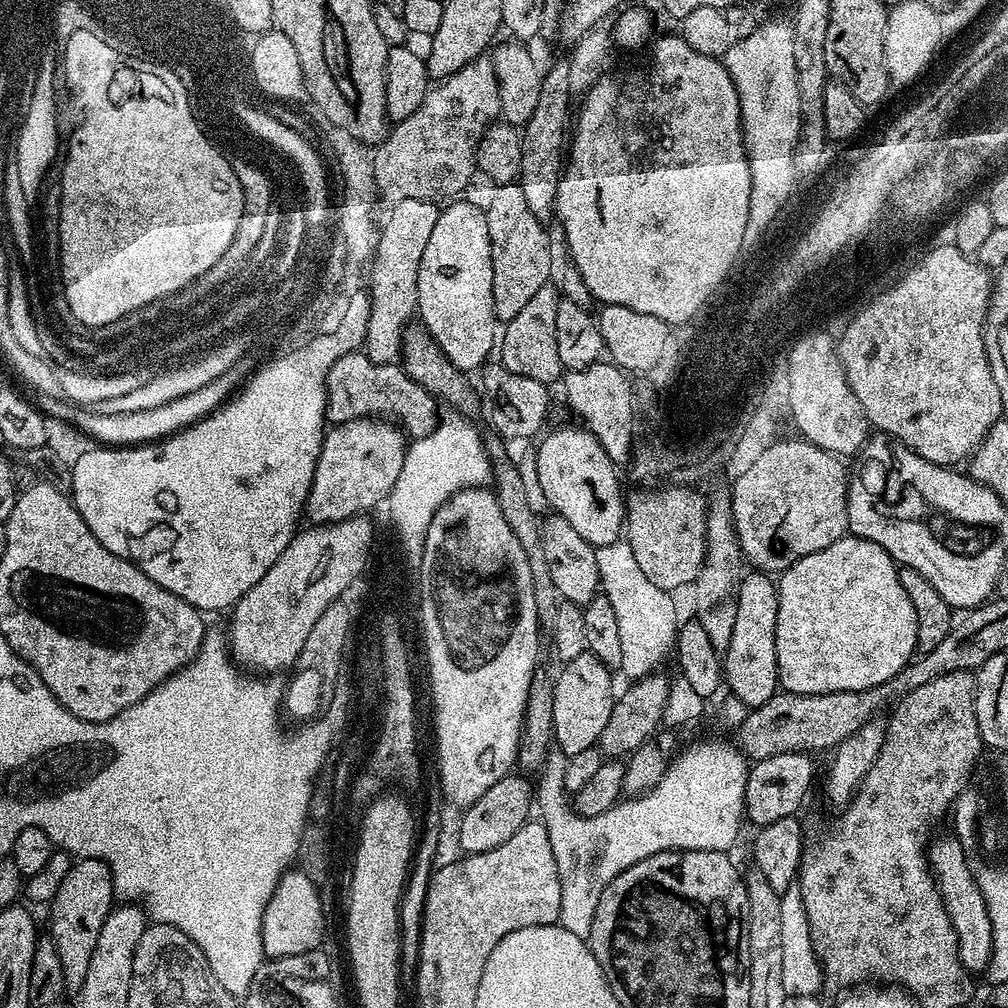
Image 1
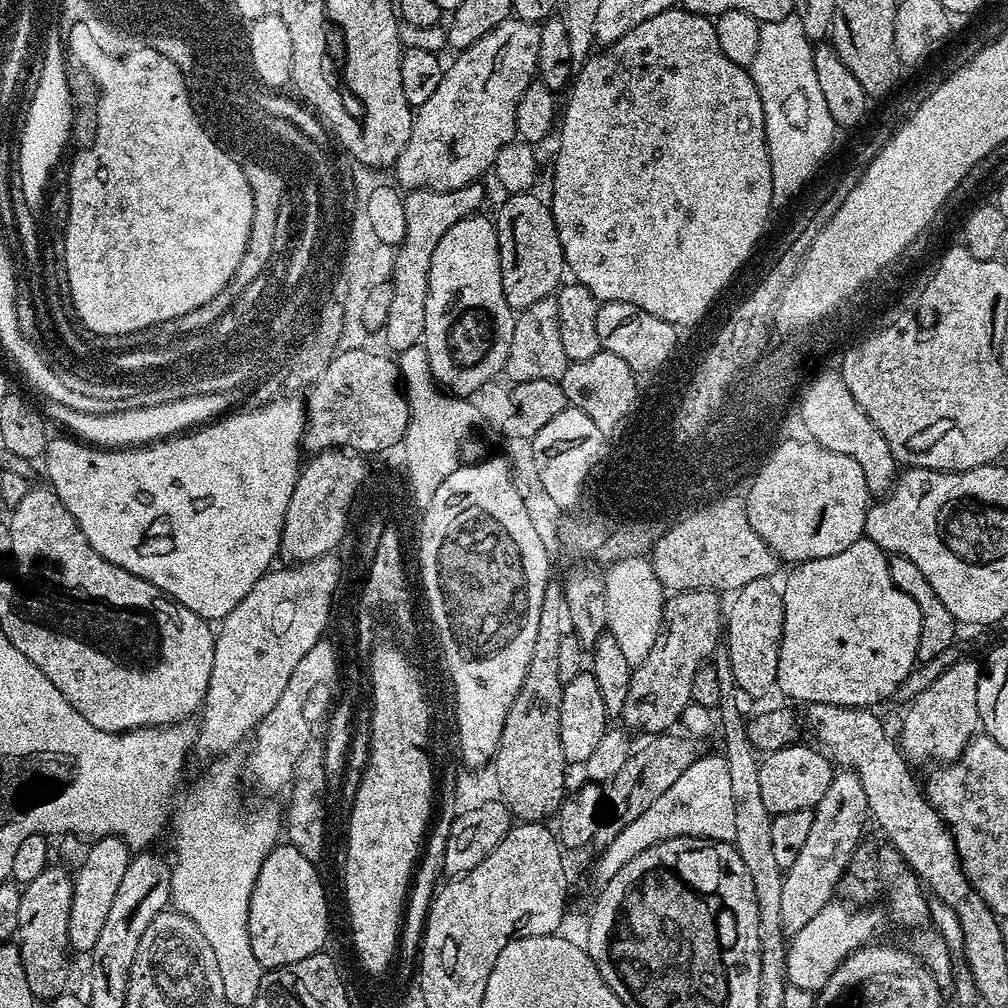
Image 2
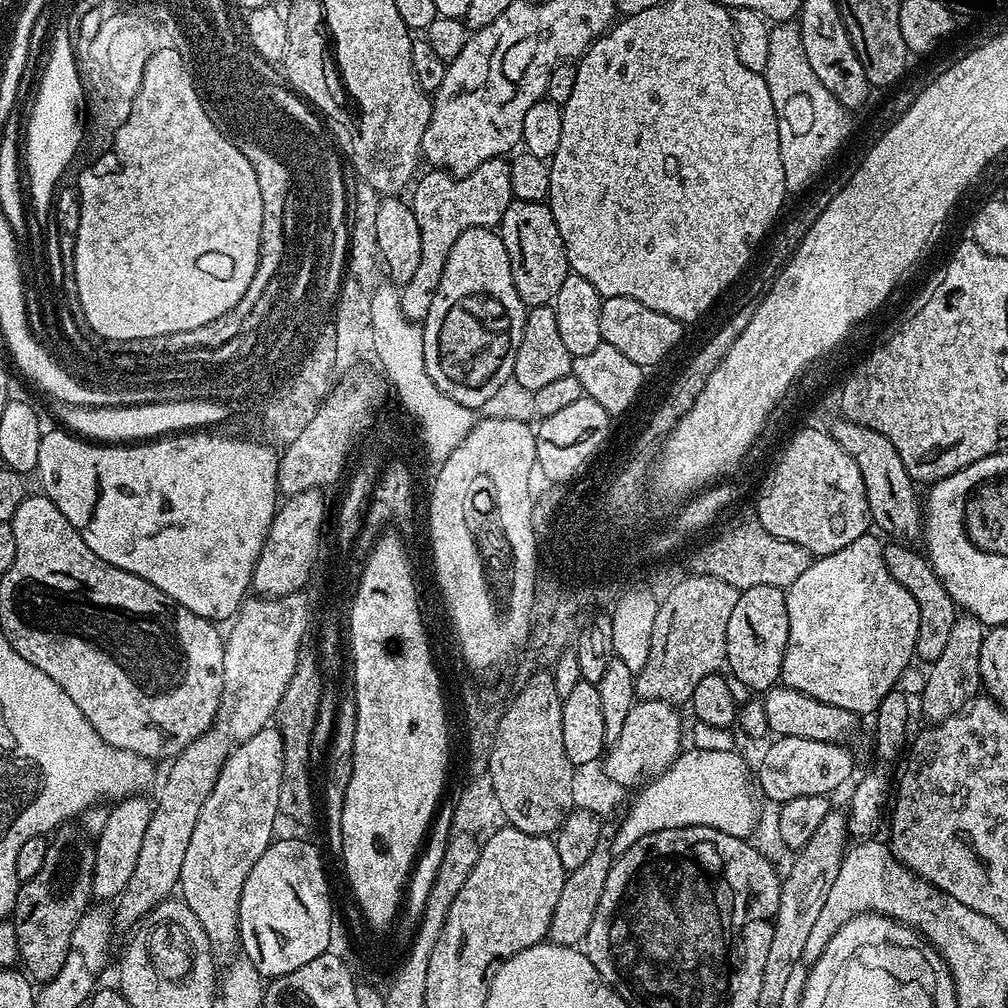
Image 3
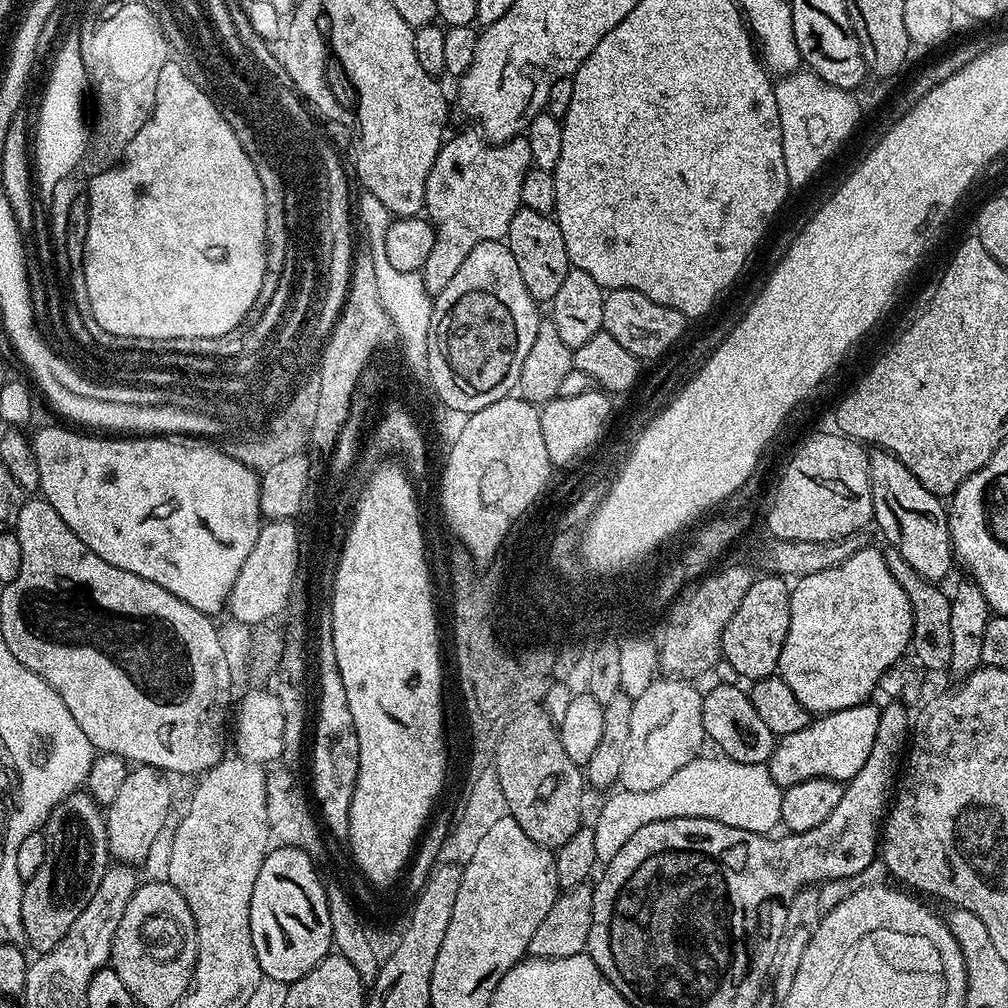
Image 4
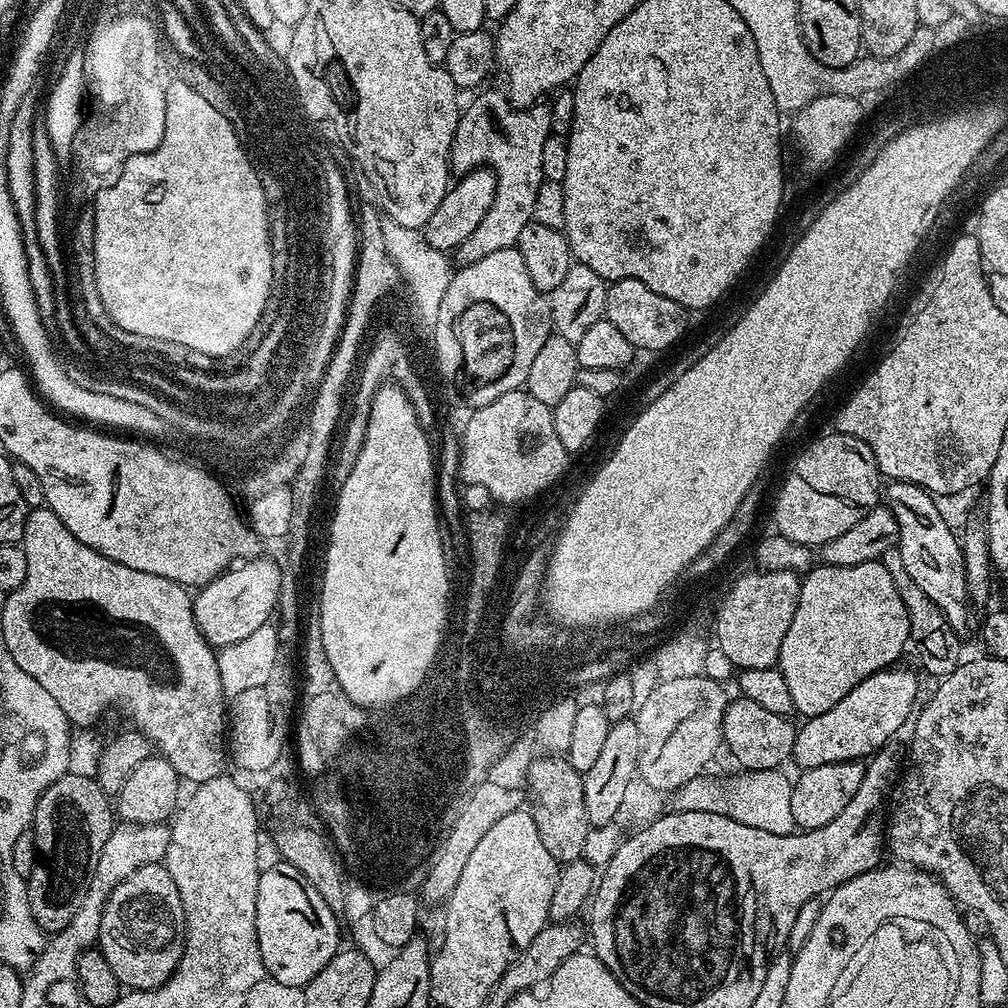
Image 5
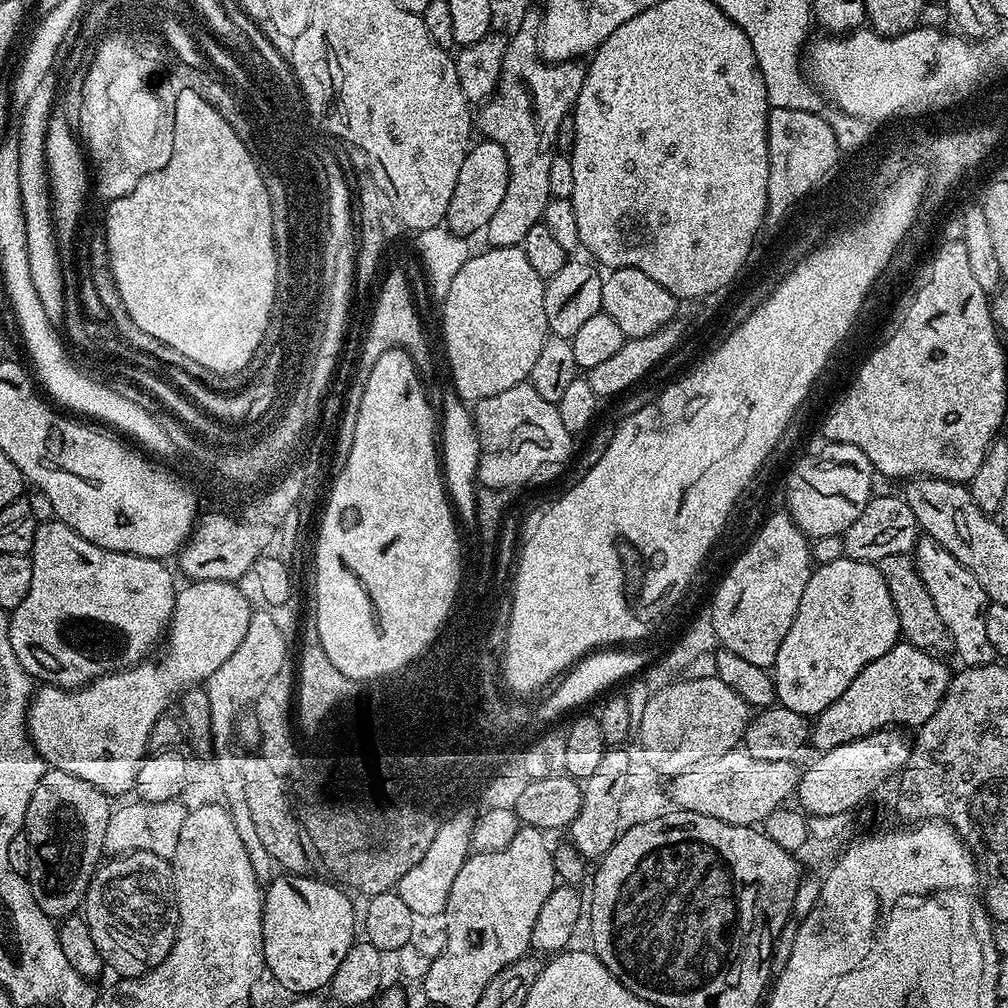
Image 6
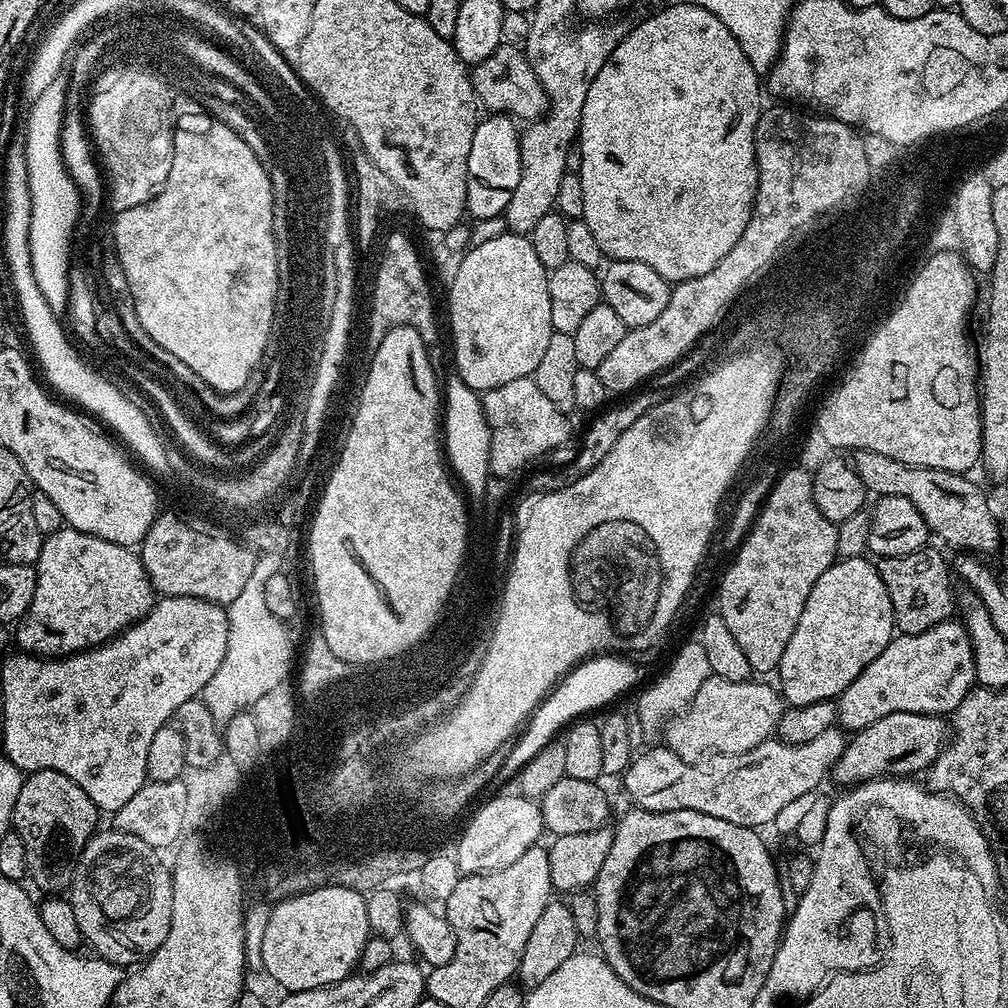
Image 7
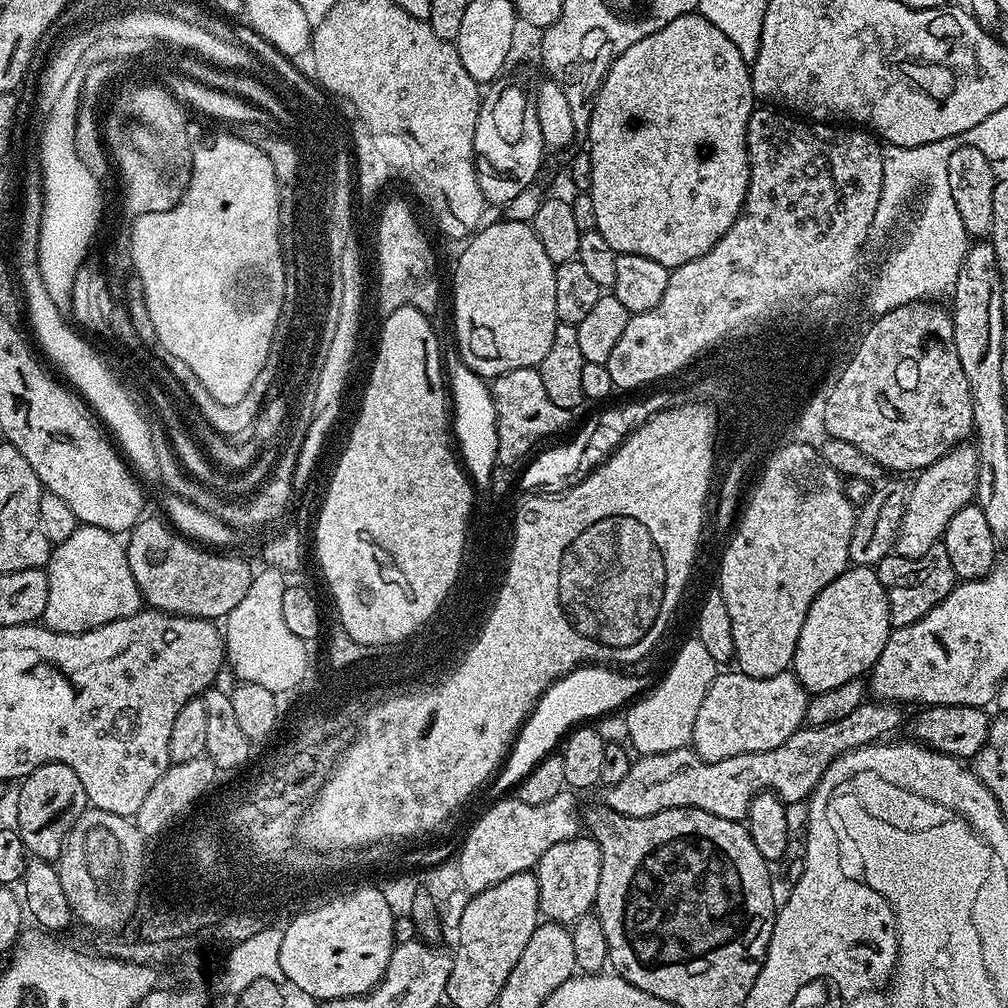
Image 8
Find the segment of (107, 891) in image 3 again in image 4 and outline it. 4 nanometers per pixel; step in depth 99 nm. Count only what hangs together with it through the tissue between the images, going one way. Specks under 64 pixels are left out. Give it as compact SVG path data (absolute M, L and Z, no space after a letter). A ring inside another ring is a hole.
M136 766L129 771L125 782L119 787L114 802L106 808L108 855L116 864L140 866L151 854L172 812L172 788L168 780L169 777L159 768Z

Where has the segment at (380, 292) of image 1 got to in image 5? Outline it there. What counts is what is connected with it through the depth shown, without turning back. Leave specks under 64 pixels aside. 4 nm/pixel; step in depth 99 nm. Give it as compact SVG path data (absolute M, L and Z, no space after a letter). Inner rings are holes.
M503 91L475 93L472 101L467 101L461 111L460 121L454 130L452 143L451 171L456 174L472 172L485 166L496 176L496 193L486 218L478 222L478 230L466 238L454 250L457 265L473 264L494 250L515 248L522 230L533 223L534 202L538 199L538 186L542 186L542 146L546 138L553 135L551 130L551 110L544 102L537 102L530 108L515 107Z

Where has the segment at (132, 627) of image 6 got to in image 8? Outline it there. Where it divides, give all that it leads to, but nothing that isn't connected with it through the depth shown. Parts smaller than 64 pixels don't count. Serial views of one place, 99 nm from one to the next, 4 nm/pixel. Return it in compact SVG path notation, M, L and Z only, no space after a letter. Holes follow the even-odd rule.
M80 524L66 542L51 549L46 571L49 593L42 624L54 632L94 630L141 611L140 591L134 574L130 574L128 550L117 533Z

